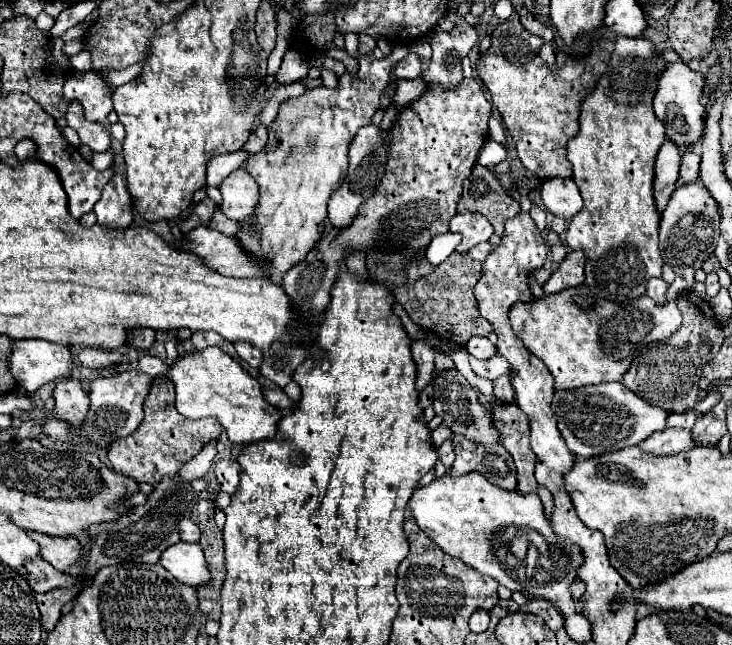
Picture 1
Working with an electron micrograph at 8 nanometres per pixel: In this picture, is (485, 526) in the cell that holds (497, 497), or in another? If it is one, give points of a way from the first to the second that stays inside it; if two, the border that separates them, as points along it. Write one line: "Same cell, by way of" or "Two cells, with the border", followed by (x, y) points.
Same cell, by way of (494, 524)

